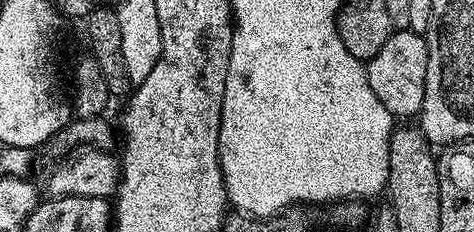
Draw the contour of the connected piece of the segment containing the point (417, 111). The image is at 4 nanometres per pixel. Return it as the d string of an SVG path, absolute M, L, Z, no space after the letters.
M409 29L395 30L390 35L388 44L384 44L384 48L380 48L380 52L376 52L376 56L372 56L365 63L365 67L368 84L372 84L372 92L376 92L376 96L380 96L380 104L384 104L384 108L388 108L388 112L394 115L395 119L410 120L413 114L414 117L421 115L424 104L424 84L428 76L428 48L423 35Z

